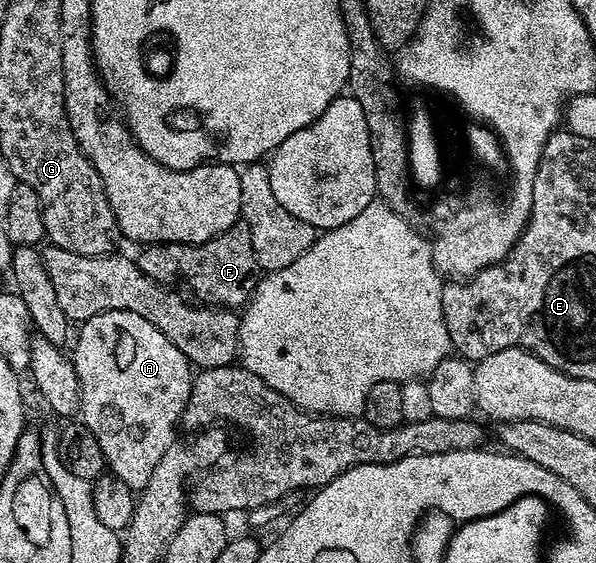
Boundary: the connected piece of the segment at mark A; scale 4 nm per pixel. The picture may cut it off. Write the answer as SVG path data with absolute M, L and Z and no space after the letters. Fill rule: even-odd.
M110 309L109 311L105 311L104 313L98 313L97 315L93 315L88 319L88 321L82 322L78 326L77 336L74 338L75 341L75 353L73 352L73 360L75 363L75 370L77 371L77 375L79 376L79 413L81 414L82 424L87 425L89 427L89 431L93 431L93 439L97 439L97 443L101 445L101 451L105 455L105 459L107 460L107 469L109 473L116 477L117 480L121 480L122 483L125 483L126 487L134 491L141 491L145 487L145 483L149 483L149 475L153 475L153 467L157 467L157 463L161 463L161 455L165 455L165 451L170 445L176 440L177 434L175 434L175 425L177 429L177 424L180 422L180 419L183 416L183 408L185 407L185 403L189 399L189 391L191 390L191 382L193 380L193 366L191 362L188 361L187 357L178 350L177 347L173 345L166 337L165 334L162 333L161 330L158 330L153 322L149 319L145 319L141 315L137 315L133 311L121 311L120 309Z

